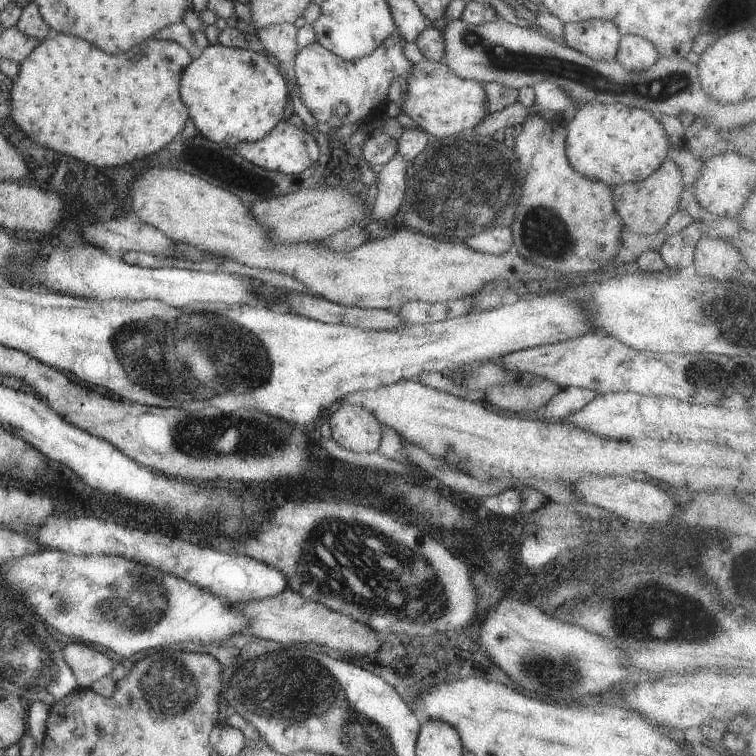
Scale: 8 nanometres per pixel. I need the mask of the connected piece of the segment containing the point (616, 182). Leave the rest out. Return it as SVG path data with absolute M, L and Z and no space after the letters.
M596 100L582 106L568 122L567 128L565 151L570 164L580 174L605 182L611 188L648 178L668 158L670 140L665 127L659 117L644 109Z

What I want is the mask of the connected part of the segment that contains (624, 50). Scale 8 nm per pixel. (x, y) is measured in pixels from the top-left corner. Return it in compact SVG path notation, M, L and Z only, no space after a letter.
M623 35L619 42L618 60L625 63L632 72L642 72L650 68L659 58L653 43L638 35Z

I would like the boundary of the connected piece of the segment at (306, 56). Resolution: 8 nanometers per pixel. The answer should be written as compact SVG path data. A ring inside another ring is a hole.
M396 32L376 50L353 61L338 57L317 40L301 49L294 59L296 80L301 100L317 122L328 122L332 128L355 123L362 128L366 118L377 117L389 100L390 83L397 76L408 78L413 71L414 64L403 52L405 41L400 32ZM338 106L346 106L346 110L338 114Z

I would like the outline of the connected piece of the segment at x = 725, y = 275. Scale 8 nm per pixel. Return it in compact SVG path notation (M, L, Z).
M702 235L695 248L696 272L714 280L736 280L748 268L744 257L723 239Z

